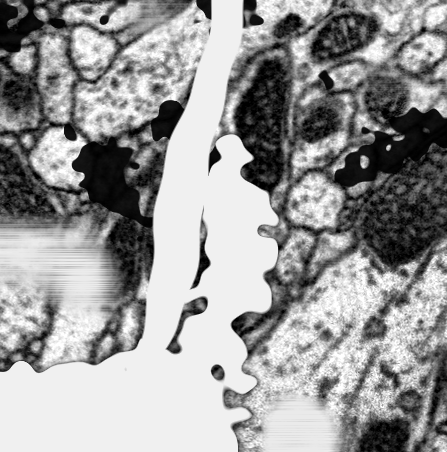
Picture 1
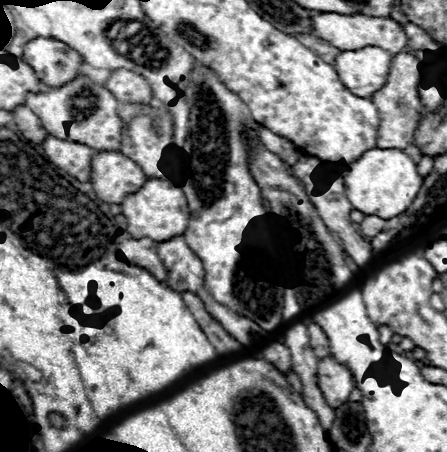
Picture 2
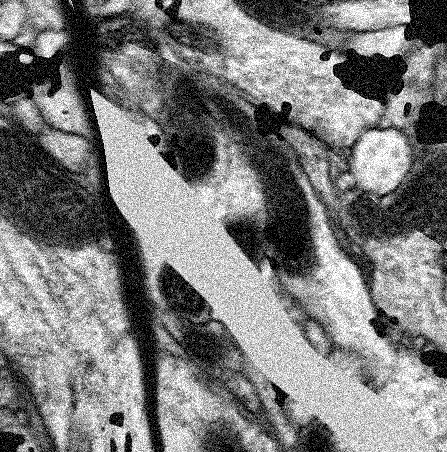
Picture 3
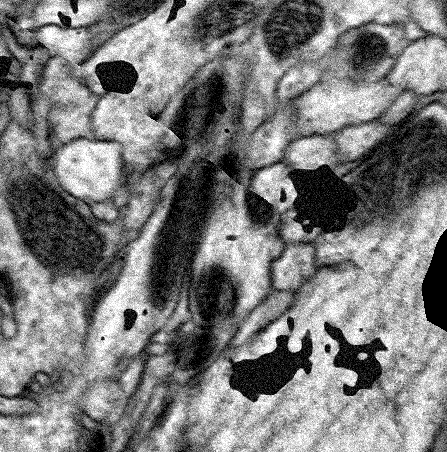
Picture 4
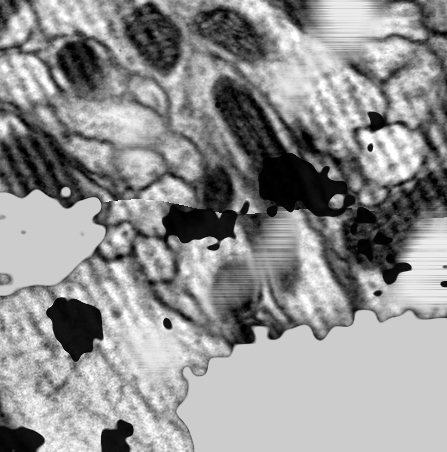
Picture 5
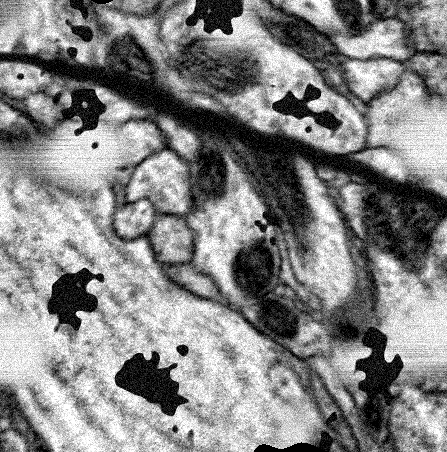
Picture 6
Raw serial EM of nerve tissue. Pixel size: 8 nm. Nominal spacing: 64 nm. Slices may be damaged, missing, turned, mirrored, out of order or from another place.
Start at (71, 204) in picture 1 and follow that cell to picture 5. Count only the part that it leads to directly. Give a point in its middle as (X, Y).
(370, 196)

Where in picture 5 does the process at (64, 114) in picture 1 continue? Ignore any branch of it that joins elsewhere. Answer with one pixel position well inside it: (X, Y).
(411, 94)

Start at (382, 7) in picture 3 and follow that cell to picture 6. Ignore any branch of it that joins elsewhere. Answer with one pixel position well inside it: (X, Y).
(392, 38)

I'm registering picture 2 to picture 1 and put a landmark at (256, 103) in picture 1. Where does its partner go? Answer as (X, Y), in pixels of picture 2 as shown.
(216, 108)

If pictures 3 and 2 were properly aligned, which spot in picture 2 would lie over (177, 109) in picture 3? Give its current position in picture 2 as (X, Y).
(202, 138)

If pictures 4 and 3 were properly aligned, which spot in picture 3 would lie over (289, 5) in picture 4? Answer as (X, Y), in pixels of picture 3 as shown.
(130, 22)

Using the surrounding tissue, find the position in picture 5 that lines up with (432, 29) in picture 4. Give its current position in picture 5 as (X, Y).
(12, 40)

